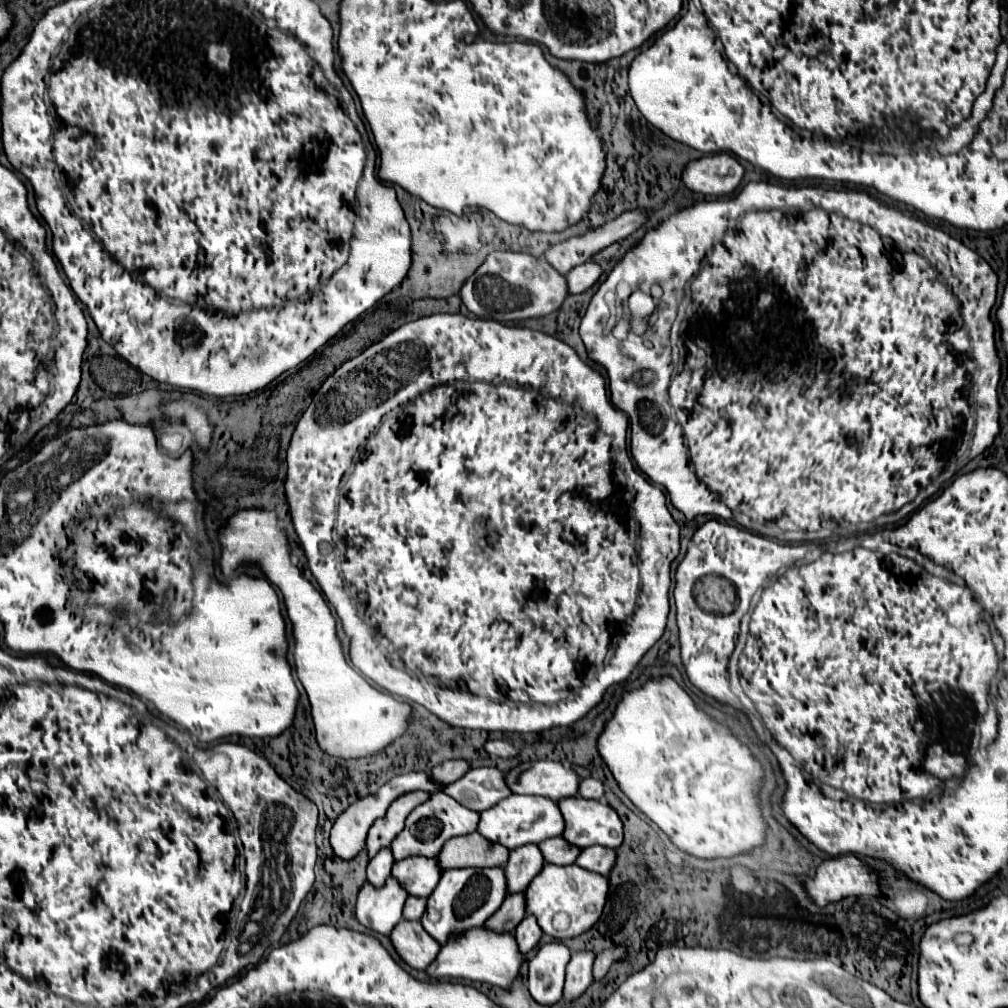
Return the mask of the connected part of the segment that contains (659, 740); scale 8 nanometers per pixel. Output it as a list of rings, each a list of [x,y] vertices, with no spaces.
[[[672,679],[648,681],[642,689],[624,693],[614,717],[598,739],[598,753],[610,767],[620,789],[652,819],[672,841],[696,857],[732,857],[748,853],[764,843],[764,821],[758,811],[756,789],[762,783],[762,767],[724,725],[698,711],[690,695]]]

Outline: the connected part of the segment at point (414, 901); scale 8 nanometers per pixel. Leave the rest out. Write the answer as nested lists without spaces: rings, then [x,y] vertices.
[[[410,895],[404,905],[404,919],[420,919],[424,915],[424,905],[426,905],[424,897]]]

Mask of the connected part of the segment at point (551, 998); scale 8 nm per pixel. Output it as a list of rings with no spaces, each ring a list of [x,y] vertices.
[[[552,941],[540,947],[536,957],[528,965],[528,989],[532,997],[542,1005],[554,1005],[562,999],[564,981],[566,981],[566,965],[570,961],[570,949]]]

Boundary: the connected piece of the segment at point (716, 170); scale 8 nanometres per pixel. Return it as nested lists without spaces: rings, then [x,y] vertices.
[[[730,153],[696,159],[682,173],[686,187],[704,195],[732,195],[742,183],[742,177],[744,167]]]

